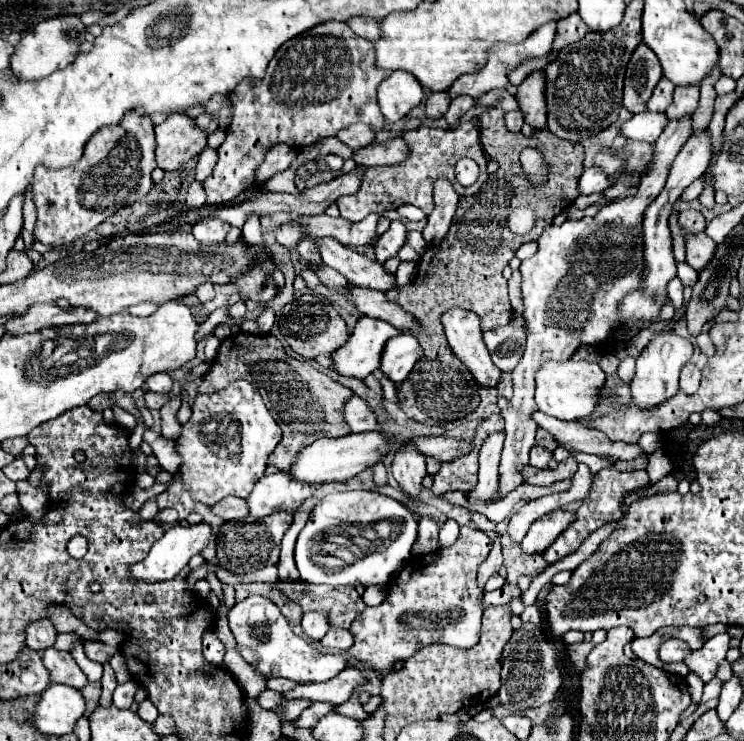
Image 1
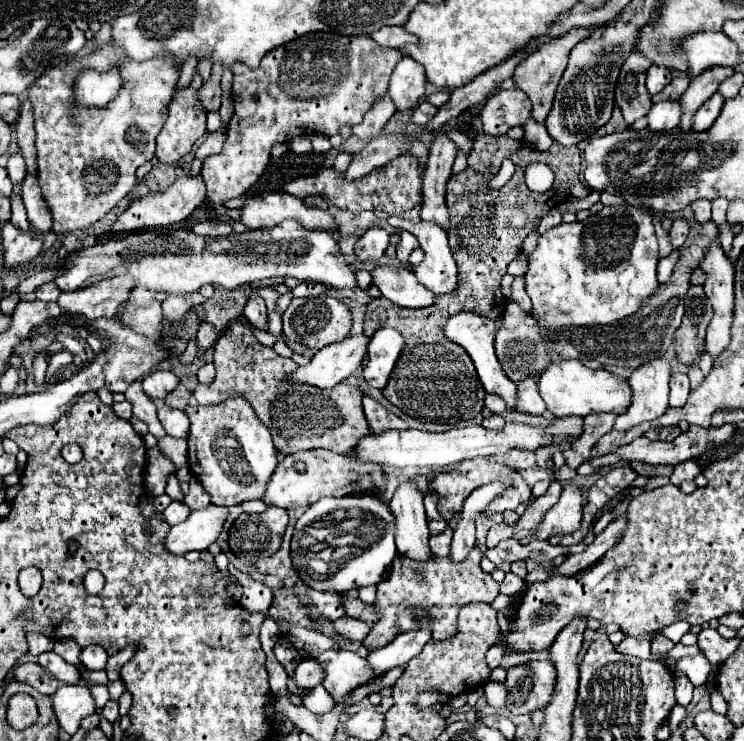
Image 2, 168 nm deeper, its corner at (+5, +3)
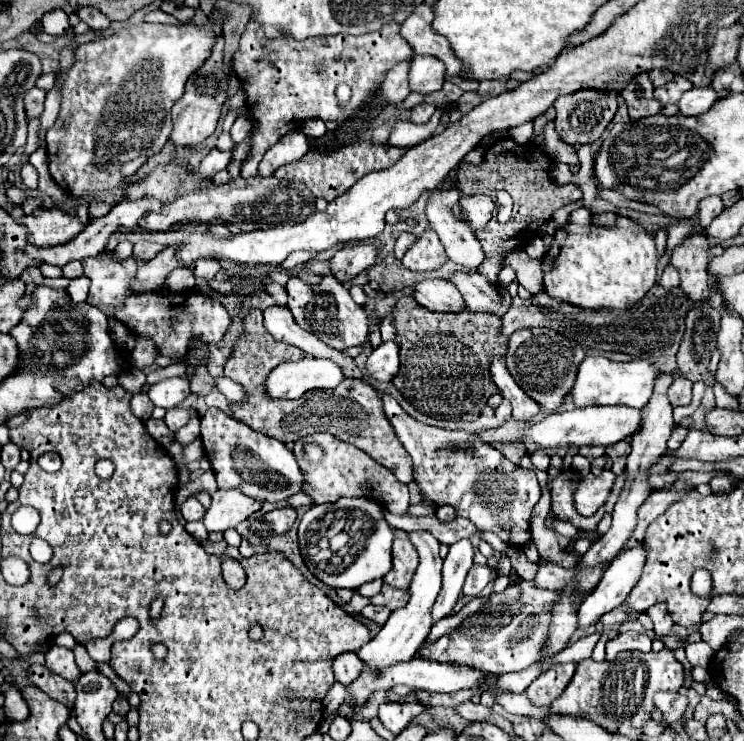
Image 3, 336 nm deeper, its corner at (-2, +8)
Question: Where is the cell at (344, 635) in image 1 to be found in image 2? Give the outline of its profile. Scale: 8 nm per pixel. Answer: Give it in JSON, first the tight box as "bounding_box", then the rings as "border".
{"bounding_box":[334,616,370,642],"border":[[[348,616],[338,618],[338,620],[334,622],[334,628],[336,628],[336,632],[338,632],[344,640],[350,640],[350,642],[356,642],[356,640],[360,642],[360,640],[364,640],[366,634],[370,632],[370,628],[364,626],[364,622],[354,620],[354,618],[348,618]]]}

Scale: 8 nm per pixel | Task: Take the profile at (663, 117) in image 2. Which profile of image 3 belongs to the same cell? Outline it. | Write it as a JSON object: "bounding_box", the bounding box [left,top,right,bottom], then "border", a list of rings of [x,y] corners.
{"bounding_box":[679,87,717,115],"border":[[[693,87],[691,91],[683,93],[679,105],[679,113],[683,115],[703,115],[711,109],[711,105],[717,101],[717,93],[715,89],[709,87]]]}

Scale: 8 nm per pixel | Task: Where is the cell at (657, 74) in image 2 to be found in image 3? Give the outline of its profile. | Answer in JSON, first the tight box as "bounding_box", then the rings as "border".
{"bounding_box":[649,69,673,87],"border":[[[653,69],[653,71],[649,72],[649,77],[651,77],[653,85],[655,85],[655,87],[659,87],[659,85],[665,85],[667,81],[671,81],[673,73],[667,69]]]}

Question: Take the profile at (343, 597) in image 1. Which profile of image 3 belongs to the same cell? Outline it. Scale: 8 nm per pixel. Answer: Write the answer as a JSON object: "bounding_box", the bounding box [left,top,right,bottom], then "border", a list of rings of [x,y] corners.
{"bounding_box":[371,583,409,609],"border":[[[383,583],[381,593],[371,599],[373,605],[385,605],[391,609],[399,609],[399,607],[407,605],[407,601],[409,601],[409,589],[397,589],[387,583]]]}

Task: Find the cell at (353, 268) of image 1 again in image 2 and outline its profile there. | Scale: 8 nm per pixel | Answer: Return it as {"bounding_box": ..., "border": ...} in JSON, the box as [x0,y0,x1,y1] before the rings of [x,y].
{"bounding_box":[372,266,434,308],"border":[[[376,266],[372,272],[372,284],[378,286],[384,298],[404,308],[424,308],[434,302],[434,294],[420,286],[412,270],[400,266]]]}

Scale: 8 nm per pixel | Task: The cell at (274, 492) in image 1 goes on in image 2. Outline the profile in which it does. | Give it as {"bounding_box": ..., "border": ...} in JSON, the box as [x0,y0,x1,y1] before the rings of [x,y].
{"bounding_box":[262,450,384,510],"border":[[[306,450],[280,460],[278,468],[274,470],[274,474],[266,484],[262,502],[266,506],[278,506],[290,510],[290,508],[306,508],[324,496],[346,496],[366,492],[378,496],[384,492],[384,474],[380,466],[348,462],[348,458],[342,458],[342,454],[330,450]]]}

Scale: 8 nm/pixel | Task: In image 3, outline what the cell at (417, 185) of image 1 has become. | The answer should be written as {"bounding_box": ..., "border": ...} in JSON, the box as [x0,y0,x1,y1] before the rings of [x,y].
{"bounding_box":[277,141,405,201],"border":[[[357,141],[351,145],[341,147],[339,151],[333,153],[319,153],[319,151],[309,151],[303,159],[283,165],[277,171],[277,177],[291,177],[291,179],[301,179],[302,183],[308,186],[310,191],[316,198],[324,198],[327,201],[333,201],[335,197],[343,195],[347,189],[351,189],[351,185],[361,179],[363,175],[377,171],[377,169],[385,169],[393,163],[397,163],[401,159],[405,151],[399,147],[389,147],[389,145],[379,145],[379,143],[371,143],[371,141]]]}

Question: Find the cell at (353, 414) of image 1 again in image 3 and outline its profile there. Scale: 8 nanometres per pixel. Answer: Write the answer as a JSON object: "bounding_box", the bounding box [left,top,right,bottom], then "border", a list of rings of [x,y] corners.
{"bounding_box":[383,395,541,549],"border":[[[383,395],[385,415],[407,453],[413,457],[415,483],[439,507],[451,505],[459,517],[473,521],[483,531],[493,531],[507,545],[521,549],[531,543],[531,511],[541,497],[541,487],[533,469],[511,463],[491,445],[485,445],[469,431],[449,431],[413,419],[391,397]]]}

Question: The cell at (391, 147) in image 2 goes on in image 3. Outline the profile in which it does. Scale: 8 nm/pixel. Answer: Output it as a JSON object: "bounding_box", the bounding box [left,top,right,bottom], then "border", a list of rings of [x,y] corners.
{"bounding_box":[389,109,441,149],"border":[[[437,109],[433,113],[431,121],[425,123],[425,125],[415,125],[411,121],[395,121],[395,129],[389,137],[389,145],[403,147],[403,149],[419,145],[421,141],[429,139],[435,133],[435,129],[439,125],[439,117],[441,117],[441,109]]]}

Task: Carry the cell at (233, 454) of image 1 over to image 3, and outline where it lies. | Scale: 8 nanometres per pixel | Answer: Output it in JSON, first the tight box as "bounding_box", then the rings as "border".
{"bounding_box":[201,407,305,503],"border":[[[215,407],[207,409],[207,413],[201,417],[201,439],[219,489],[243,489],[243,493],[249,493],[249,497],[259,497],[271,503],[285,501],[287,497],[303,491],[305,475],[297,465],[295,455],[283,443],[253,431],[223,411]]]}

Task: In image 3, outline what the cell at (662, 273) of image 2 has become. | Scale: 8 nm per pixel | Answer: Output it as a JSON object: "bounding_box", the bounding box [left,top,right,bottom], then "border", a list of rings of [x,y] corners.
{"bounding_box":[659,265,679,289],"border":[[[673,265],[665,267],[659,283],[661,283],[665,289],[673,289],[673,287],[679,285],[679,273],[675,273],[675,267],[673,267]]]}

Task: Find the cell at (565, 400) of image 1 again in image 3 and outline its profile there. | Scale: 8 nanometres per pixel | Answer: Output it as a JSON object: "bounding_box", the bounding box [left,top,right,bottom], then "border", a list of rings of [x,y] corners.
{"bounding_box":[571,357,663,409],"border":[[[585,357],[575,385],[571,389],[571,397],[575,407],[589,407],[589,405],[629,405],[635,409],[641,409],[649,403],[655,379],[663,371],[657,369],[657,365],[649,359],[633,359],[627,363],[615,363],[605,357]]]}

